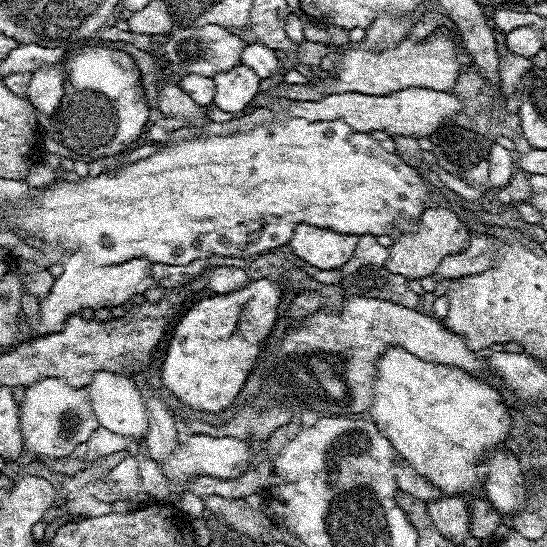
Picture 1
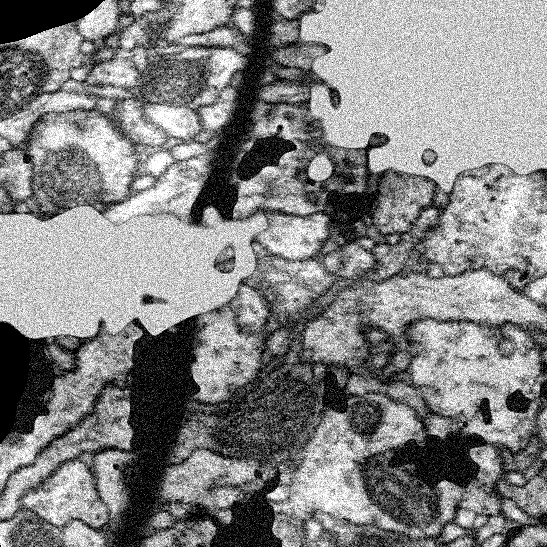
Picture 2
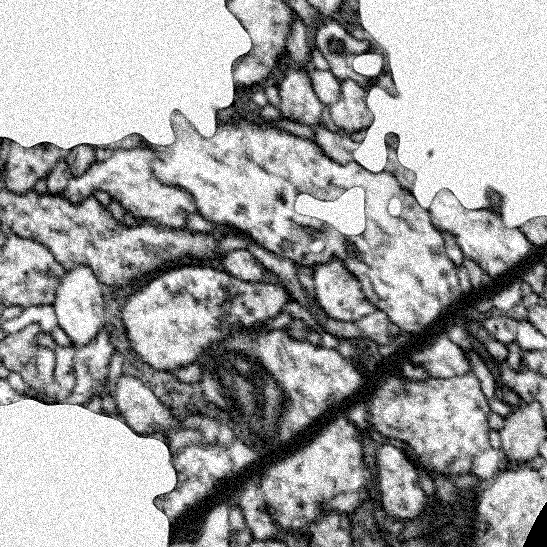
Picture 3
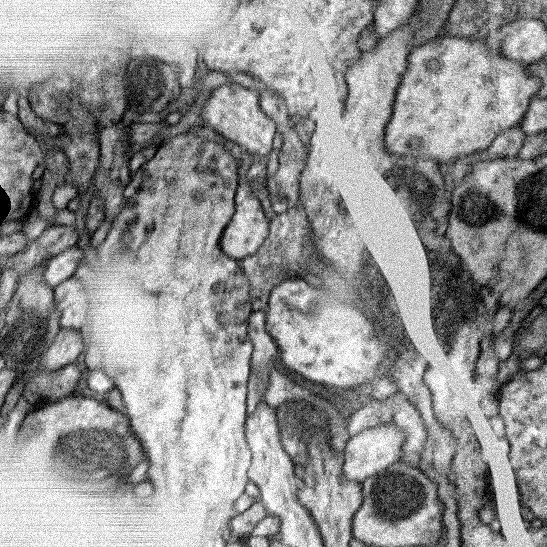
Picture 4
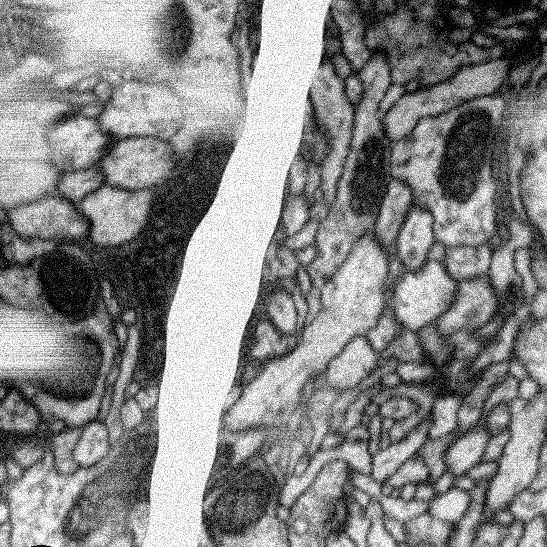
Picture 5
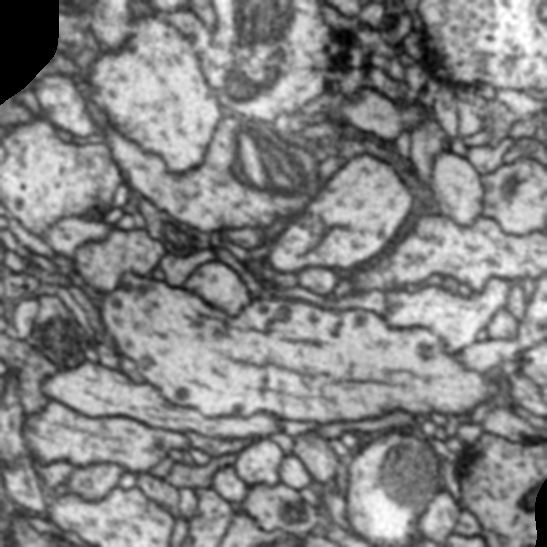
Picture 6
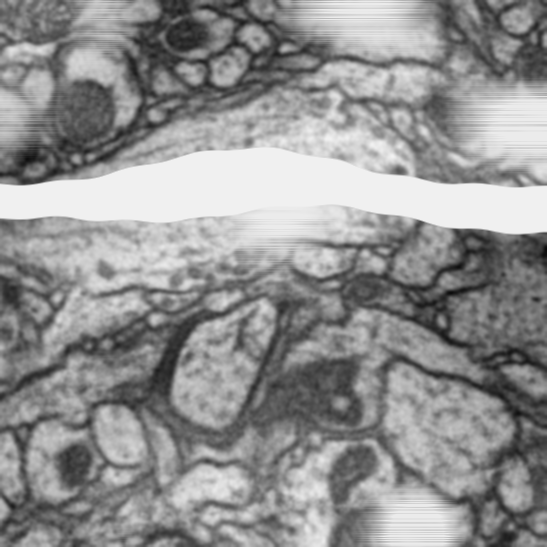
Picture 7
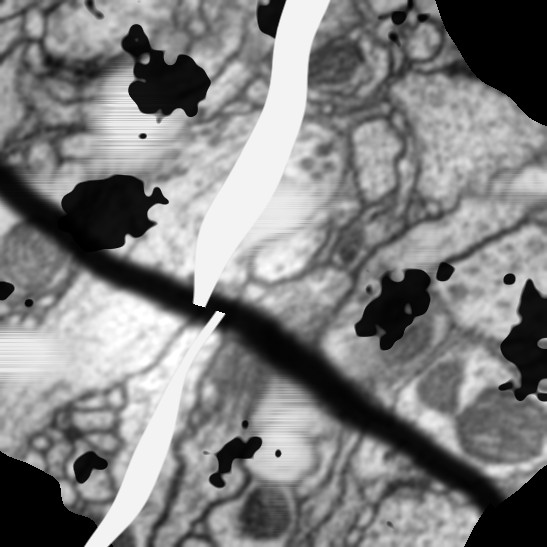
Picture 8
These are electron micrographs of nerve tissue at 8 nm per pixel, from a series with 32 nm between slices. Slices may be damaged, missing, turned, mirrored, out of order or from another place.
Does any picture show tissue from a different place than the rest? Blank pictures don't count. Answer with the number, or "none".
5

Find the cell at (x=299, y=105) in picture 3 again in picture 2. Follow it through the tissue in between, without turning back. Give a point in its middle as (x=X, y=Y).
(x=133, y=125)

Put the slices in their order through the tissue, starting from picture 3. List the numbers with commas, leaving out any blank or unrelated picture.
3, 6, 1, 7, 8, 4, 2

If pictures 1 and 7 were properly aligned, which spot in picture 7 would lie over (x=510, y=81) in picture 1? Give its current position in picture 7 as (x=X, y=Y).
(x=503, y=60)

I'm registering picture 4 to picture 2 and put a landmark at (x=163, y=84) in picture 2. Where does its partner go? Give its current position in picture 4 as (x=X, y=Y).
(x=25, y=349)

